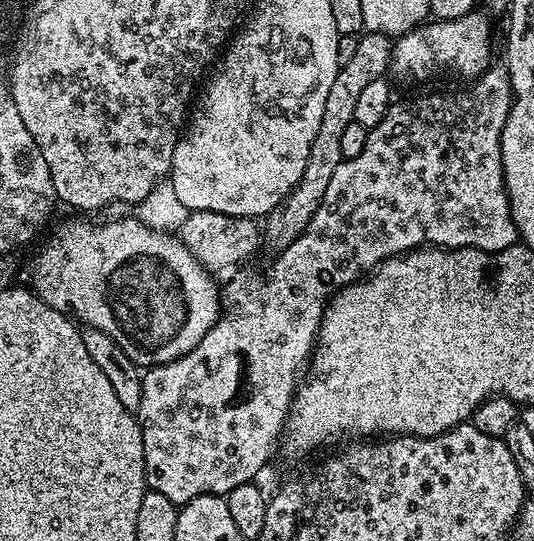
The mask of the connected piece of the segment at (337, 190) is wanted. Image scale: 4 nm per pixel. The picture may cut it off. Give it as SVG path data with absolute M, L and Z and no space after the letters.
M493 63L476 78L474 87L470 93L429 93L426 97L413 97L410 101L394 100L393 106L387 111L387 115L383 115L383 123L376 125L374 129L369 130L367 135L367 143L363 143L363 151L359 151L359 155L347 157L341 160L339 167L335 167L335 175L331 175L331 183L327 183L327 195L323 195L323 203L319 203L319 211L315 211L315 215L311 219L311 223L307 223L307 227L299 235L299 239L295 239L295 243L291 243L286 249L280 250L276 254L277 257L269 265L269 270L265 274L261 273L237 273L234 272L226 285L223 285L223 292L219 297L220 313L217 322L211 327L211 331L207 331L207 335L203 335L203 339L199 339L199 343L195 347L191 347L191 351L187 351L187 355L183 355L179 359L175 359L171 363L163 363L155 365L144 370L141 382L143 383L143 399L139 399L139 407L136 411L136 418L141 424L141 434L143 435L143 451L145 452L145 483L149 489L159 491L159 495L165 495L167 499L171 499L171 503L175 503L178 507L187 504L191 499L195 499L199 495L211 495L212 493L224 495L230 493L235 487L240 485L248 485L254 480L253 477L269 460L273 457L273 452L279 449L279 442L282 440L285 431L285 421L289 418L289 409L293 405L293 395L297 391L297 386L302 380L303 374L306 372L307 366L313 355L313 347L317 344L317 332L321 330L321 320L325 314L325 309L334 293L339 289L352 285L354 281L360 281L366 275L373 272L378 265L387 257L398 257L401 253L408 253L411 249L420 249L422 247L436 247L439 249L482 249L488 253L498 253L507 247L518 244L517 228L515 227L515 219L511 219L511 207L509 206L509 196L507 195L507 187L505 186L505 176L503 175L503 159L501 158L501 136L503 135L503 123L507 123L507 115L513 106L513 88L509 82L509 70L504 64Z

